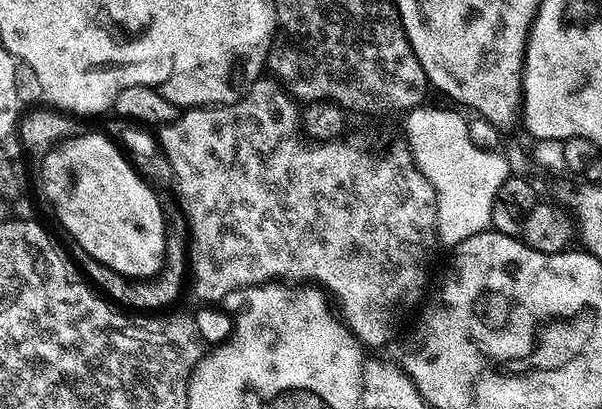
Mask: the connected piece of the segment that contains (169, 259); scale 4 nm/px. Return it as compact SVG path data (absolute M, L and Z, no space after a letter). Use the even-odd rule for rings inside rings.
M175 200L161 201L160 207L164 213L165 223L171 224L167 227L166 248L164 249L164 266L153 276L153 278L128 278L124 274L114 272L114 268L106 268L94 256L90 256L78 245L71 247L70 253L77 266L80 267L85 279L103 297L111 300L117 307L127 308L132 312L164 312L168 306L180 294L180 289L185 289L188 268L188 224L184 221L184 214L180 211L180 204Z

